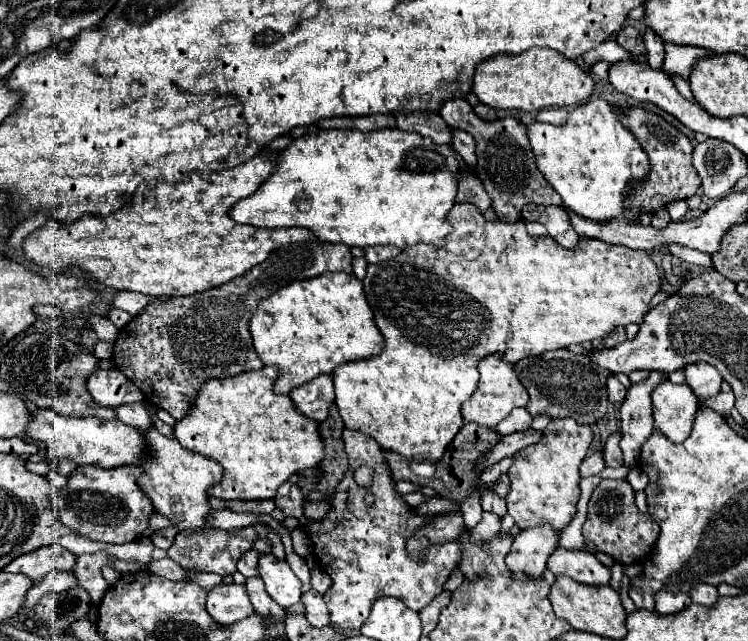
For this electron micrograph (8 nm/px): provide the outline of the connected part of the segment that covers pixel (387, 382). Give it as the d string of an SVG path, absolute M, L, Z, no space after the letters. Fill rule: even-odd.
M455 203L453 209L449 211L449 221L453 223L453 231L447 235L443 247L417 243L417 245L411 245L411 247L403 249L393 259L381 261L379 265L367 265L367 275L363 279L363 287L365 287L365 295L367 295L367 301L371 305L371 311L375 315L375 323L385 337L385 349L377 357L339 365L339 369L335 369L335 373L333 373L335 397L337 397L335 403L339 407L341 419L343 419L347 429L361 431L369 437L375 437L375 441L385 451L391 451L391 453L403 455L403 457L423 457L423 459L429 459L429 461L439 461L439 457L443 457L445 449L449 447L449 441L453 441L453 437L457 435L457 429L461 429L461 425L465 423L463 417L461 417L461 405L471 397L471 393L477 387L477 379L479 379L477 365L485 355L503 353L505 361L517 363L517 361L521 361L529 355L541 355L545 351L569 347L573 343L605 339L617 327L625 327L629 323L641 325L645 313L651 309L653 295L661 289L659 269L657 269L655 261L649 257L649 253L645 253L645 251L633 251L629 247L611 245L611 243L591 239L591 237L581 237L579 245L575 249L565 249L557 241L553 241L553 237L549 237L549 235L531 237L525 231L523 221L517 221L513 225L507 225L507 223L501 223L501 221L487 221L481 213L477 213L477 205Z

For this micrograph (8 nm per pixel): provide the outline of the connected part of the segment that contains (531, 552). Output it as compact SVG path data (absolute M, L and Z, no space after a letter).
M549 525L531 527L521 531L511 545L511 551L505 559L509 571L515 581L529 581L535 577L543 577L547 569L547 559L557 549L559 533L555 533Z

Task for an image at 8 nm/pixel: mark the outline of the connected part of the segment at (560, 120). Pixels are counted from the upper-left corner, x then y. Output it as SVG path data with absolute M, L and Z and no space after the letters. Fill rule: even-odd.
M543 109L537 113L537 121L551 123L551 125L565 125L567 109Z

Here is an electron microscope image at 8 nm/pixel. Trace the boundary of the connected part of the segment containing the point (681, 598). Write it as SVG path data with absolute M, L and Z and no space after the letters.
M661 591L655 593L655 611L669 615L669 613L679 613L681 609L687 609L691 605L687 593L671 593L671 591Z

